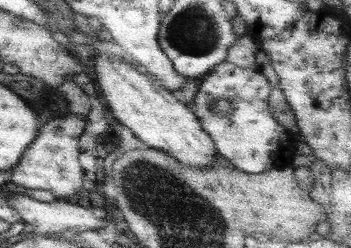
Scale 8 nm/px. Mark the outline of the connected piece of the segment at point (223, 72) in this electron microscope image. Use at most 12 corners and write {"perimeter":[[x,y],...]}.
{"perimeter":[[224,61],[192,111],[219,156],[247,174],[290,161],[259,71]]}

